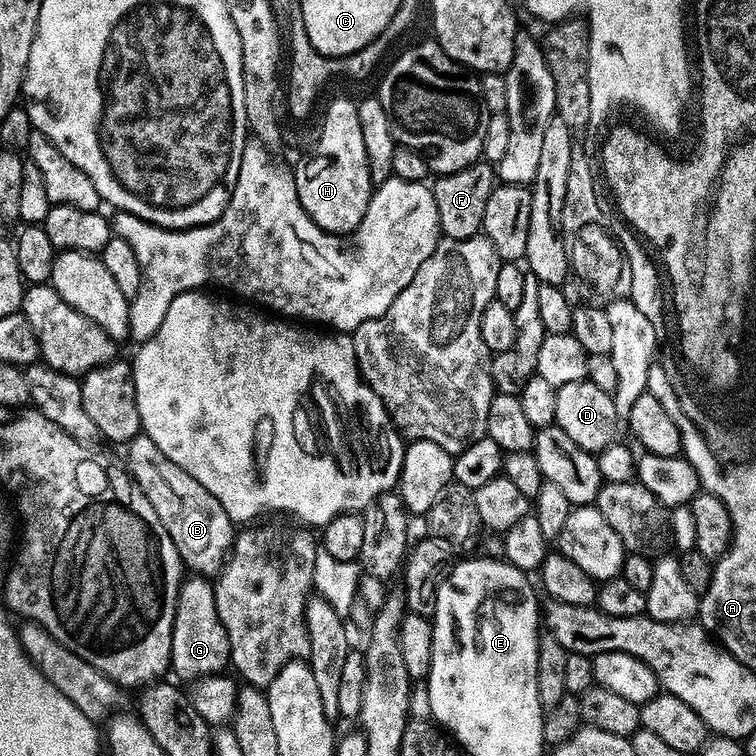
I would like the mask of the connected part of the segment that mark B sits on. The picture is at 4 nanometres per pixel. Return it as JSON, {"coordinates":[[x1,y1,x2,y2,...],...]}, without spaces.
{"coordinates":[[146,435,135,436,126,446,128,460,126,467,133,480,146,494,150,506,154,506,154,514,162,518,162,526,166,526,166,534,174,542,181,560,193,573,209,578,215,577,224,567,228,553,232,551,234,539,234,521,222,510,222,502,202,486,182,466,170,462,154,442]]}

